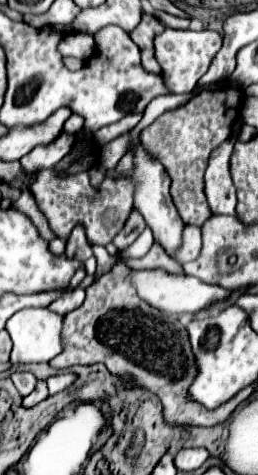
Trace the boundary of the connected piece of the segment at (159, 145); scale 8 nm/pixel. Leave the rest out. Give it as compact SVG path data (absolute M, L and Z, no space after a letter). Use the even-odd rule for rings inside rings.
M218 87L212 91L202 91L184 107L160 115L140 135L144 149L154 159L158 159L164 165L166 173L170 175L172 179L170 195L176 211L180 213L186 225L202 227L212 217L212 209L204 193L204 171L208 167L210 153L232 135L232 123L238 121L240 107L242 107L242 97L236 97L236 89ZM232 105L236 109L230 109Z

